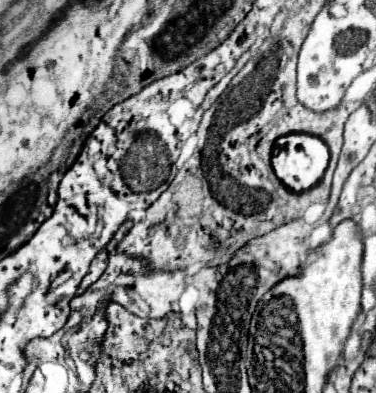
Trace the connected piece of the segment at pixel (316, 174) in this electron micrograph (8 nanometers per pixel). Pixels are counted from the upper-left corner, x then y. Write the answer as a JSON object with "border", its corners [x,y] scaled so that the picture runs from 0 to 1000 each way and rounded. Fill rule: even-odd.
{"border":[[[771,338],[734,359],[723,425],[766,481],[809,486],[856,455],[872,405],[872,374],[851,349],[824,338]]]}

